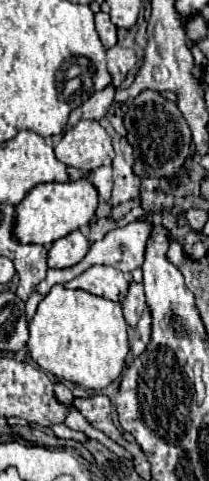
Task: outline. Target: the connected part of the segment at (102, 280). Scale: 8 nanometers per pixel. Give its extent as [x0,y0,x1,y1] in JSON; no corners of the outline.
[65,265,129,301]

